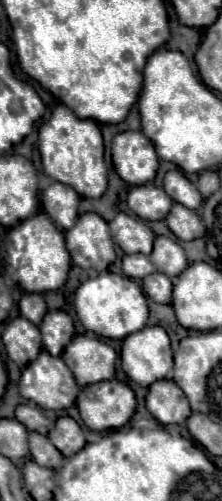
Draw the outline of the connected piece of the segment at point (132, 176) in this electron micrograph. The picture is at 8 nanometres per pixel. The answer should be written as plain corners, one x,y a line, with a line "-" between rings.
140,130
114,136
112,162
120,178
132,186
152,182
160,164
154,146

